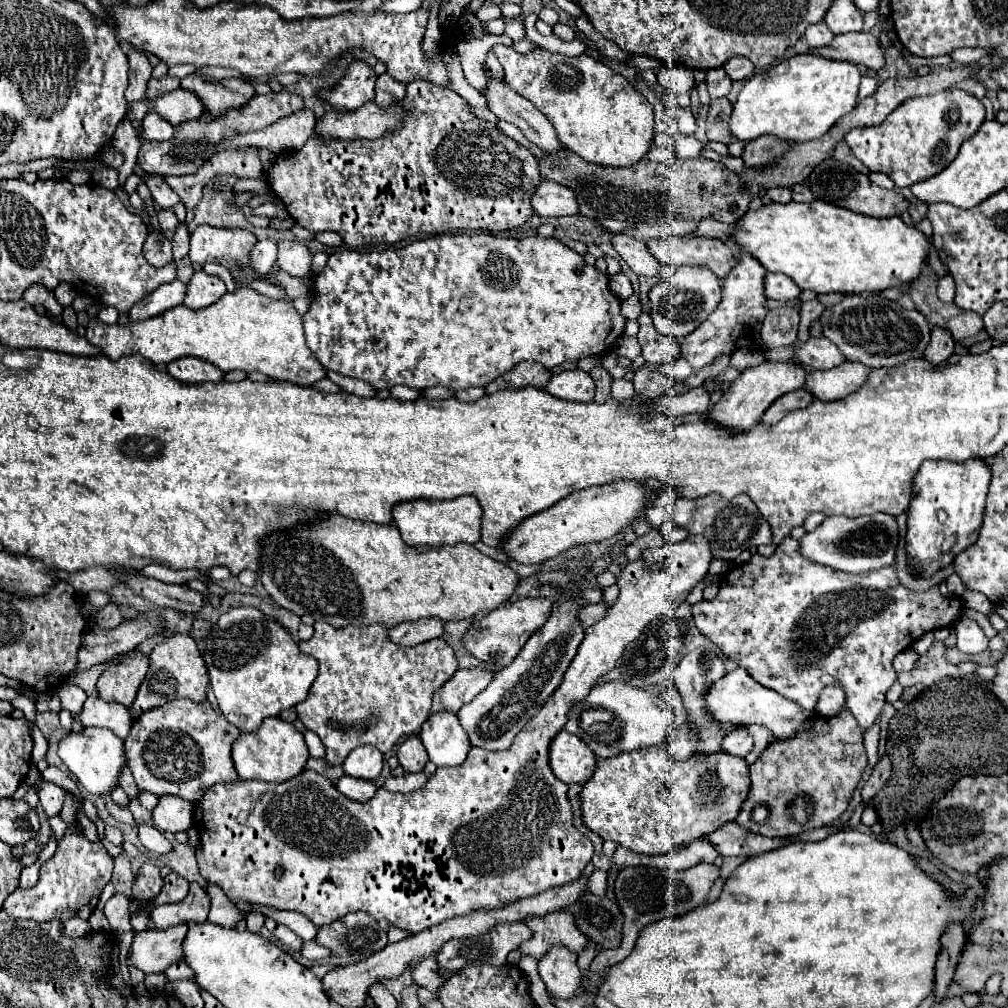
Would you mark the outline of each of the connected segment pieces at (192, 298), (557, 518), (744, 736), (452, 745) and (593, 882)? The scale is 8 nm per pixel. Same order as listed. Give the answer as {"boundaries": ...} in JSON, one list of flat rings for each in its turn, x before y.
{"boundaries":[[[204,270,196,272,188,284,188,294,184,298,184,304,188,308,206,308,214,302,218,302,226,294,226,286,222,278,210,276]],[[614,482,610,486,586,488,562,502,554,504,550,510,526,520,518,526,516,534,506,540,504,552,522,564,542,564,560,552,586,544,586,542,600,542,608,540,618,534,624,526,628,526,634,518,644,514,644,500,648,496,648,486,638,486,636,482]],[[738,728,738,730,730,732,730,734,724,738,722,748,724,748,728,754,732,754,732,756,744,758,746,754,752,752,754,742,752,742,752,736,748,734,746,728]],[[452,712,430,714,422,724,420,740,436,766,458,766,470,750,470,740]],[[594,870,592,876,588,878,588,892,596,896,604,896,606,892,606,872,604,870]]]}

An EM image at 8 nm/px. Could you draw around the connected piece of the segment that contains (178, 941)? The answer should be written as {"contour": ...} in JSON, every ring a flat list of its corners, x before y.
{"contour":[[178,924,168,930,142,930,134,936,130,962,144,974,164,972,170,964,182,960,182,940,188,926]]}

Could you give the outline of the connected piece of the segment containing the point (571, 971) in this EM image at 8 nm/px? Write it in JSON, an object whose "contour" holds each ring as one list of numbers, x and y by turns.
{"contour":[[554,944,538,960,538,974,546,984,548,992,556,998,572,998,582,984,582,974,576,966,576,954,562,946]]}

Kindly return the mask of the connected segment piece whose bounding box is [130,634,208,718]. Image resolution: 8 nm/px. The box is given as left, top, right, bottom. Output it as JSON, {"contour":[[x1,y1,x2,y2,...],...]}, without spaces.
{"contour":[[172,634,164,642,156,644,150,654,150,666,144,682,140,684,140,690,136,694,134,704,130,706,130,714,138,718,146,710,160,706,164,702,176,700,176,698,192,698,192,700,204,700,208,688,208,670,204,666,204,660,198,652,196,642,188,634]]}

